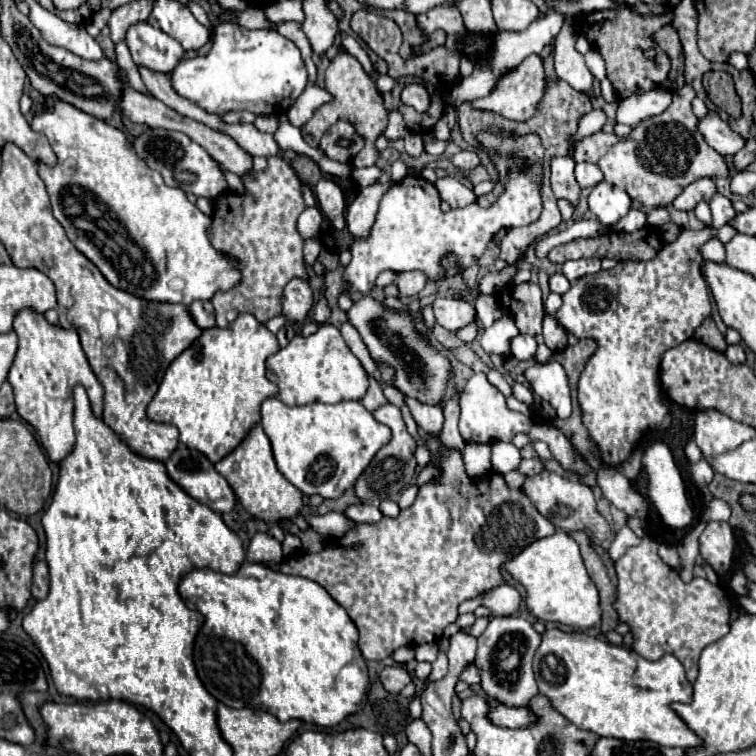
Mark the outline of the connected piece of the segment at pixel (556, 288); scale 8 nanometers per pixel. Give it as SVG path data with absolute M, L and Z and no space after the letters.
M556 273L550 277L550 289L558 295L564 295L570 289L570 281L562 273Z

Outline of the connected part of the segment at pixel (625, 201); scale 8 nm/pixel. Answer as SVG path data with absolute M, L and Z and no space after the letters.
M602 181L596 187L592 187L588 205L600 223L614 225L630 211L632 199L626 191Z

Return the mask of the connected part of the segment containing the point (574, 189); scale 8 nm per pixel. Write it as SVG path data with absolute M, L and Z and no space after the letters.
M554 157L550 183L556 199L566 199L576 209L580 203L580 185L574 179L574 165L572 157Z

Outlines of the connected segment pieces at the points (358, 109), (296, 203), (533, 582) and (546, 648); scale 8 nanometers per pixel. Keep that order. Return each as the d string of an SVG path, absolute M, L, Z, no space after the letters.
M340 53L330 61L330 65L326 69L326 91L332 95L332 99L328 103L324 103L322 107L318 107L314 111L312 119L300 127L304 141L310 147L318 147L326 129L330 129L330 125L334 125L336 121L342 119L342 121L354 125L358 135L364 139L364 149L352 159L352 167L358 169L358 167L374 165L380 157L380 151L376 149L376 139L384 133L384 129L388 125L388 113L382 105L382 97L380 97L378 89L374 87L372 79L362 69L362 65L358 63L356 57L352 57L348 53Z
M268 157L266 171L256 171L242 177L244 193L224 191L214 201L212 223L208 237L224 255L240 261L242 281L234 289L218 291L210 299L216 311L216 325L228 327L240 313L252 313L260 323L282 313L282 291L294 277L308 281L308 271L302 259L302 237L296 231L296 219L306 209L302 183L288 161Z
M556 531L550 537L526 545L526 549L504 563L504 569L526 589L524 603L534 619L562 623L572 629L588 629L600 623L602 611L598 605L596 585L586 573L576 541L564 531Z
M548 629L542 635L542 645L534 655L534 675L540 693L546 695L552 707L578 729L588 729L600 737L614 737L624 741L654 741L666 747L694 749L702 745L700 737L690 731L688 725L670 707L674 701L692 701L692 683L688 683L684 667L674 655L664 655L658 661L646 661L636 651L622 645L610 645L598 637Z

